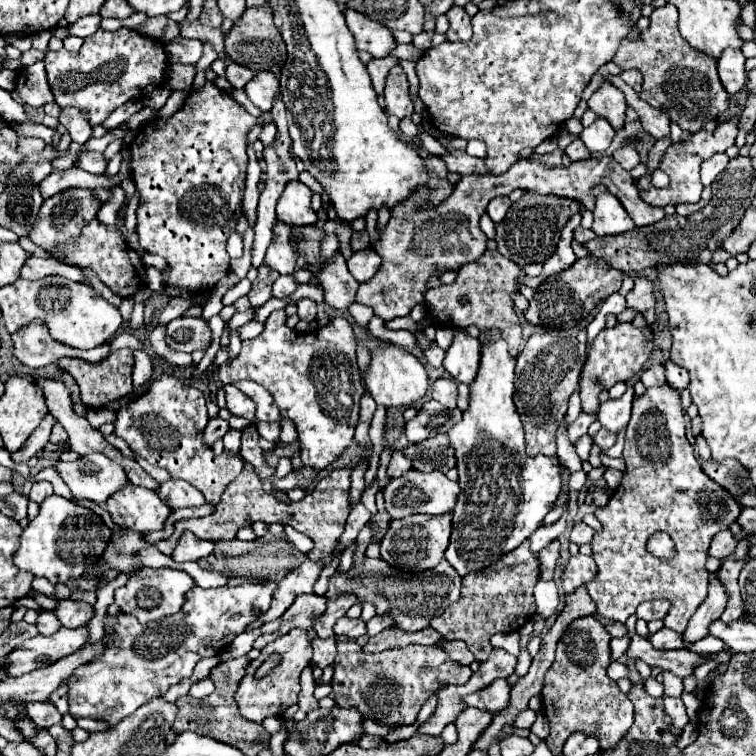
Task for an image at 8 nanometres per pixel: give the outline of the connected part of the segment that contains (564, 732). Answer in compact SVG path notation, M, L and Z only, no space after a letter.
M582 617L564 631L558 641L556 659L544 677L542 687L542 713L550 723L550 735L546 739L552 755L560 755L566 739L574 731L584 731L600 739L602 749L614 749L618 739L626 735L634 721L634 709L630 699L620 693L616 681L606 673L610 657L610 635L596 617Z

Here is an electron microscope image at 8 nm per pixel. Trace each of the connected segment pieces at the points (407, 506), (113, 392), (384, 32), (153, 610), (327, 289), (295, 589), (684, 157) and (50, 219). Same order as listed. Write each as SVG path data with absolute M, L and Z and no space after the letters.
M410 469L408 473L404 473L402 477L392 479L386 487L384 487L384 501L386 501L386 511L390 513L392 519L404 519L408 515L414 513L428 513L428 515L442 515L442 513L452 513L454 505L456 505L456 495L458 495L460 487L456 481L450 481L444 473L440 471L416 471Z
M120 349L114 351L110 357L106 357L100 363L88 363L84 359L70 359L70 357L62 357L56 363L60 363L62 369L66 369L66 373L70 373L76 381L92 381L92 385L84 385L80 389L80 397L82 403L92 407L92 409L100 409L106 407L108 403L132 393L132 367L134 367L134 355L130 349Z
M348 7L346 23L356 39L356 49L364 49L372 57L386 57L396 47L396 41L394 41L390 29L382 27L378 21L370 19L368 15L364 15L360 11L354 11Z
M144 567L138 575L130 577L130 581L114 593L114 597L116 597L114 603L124 613L134 615L140 623L148 623L148 621L164 619L168 615L178 613L180 607L182 607L182 603L184 603L184 595L186 595L186 591L190 591L190 587L194 587L194 581L184 571L170 569L170 567L162 567L162 569Z
M334 259L326 271L320 271L320 283L324 289L324 301L338 309L338 311L348 311L348 307L356 301L356 291L358 291L358 281L350 275L346 267L346 259Z
M306 559L300 567L296 567L294 571L288 571L286 577L282 579L278 591L274 593L274 603L270 607L270 611L266 611L266 615L262 615L262 623L268 623L276 617L280 617L296 599L296 595L300 593L312 593L322 569L326 565L322 563L312 563L310 559Z
M730 119L722 125L718 125L714 131L706 131L702 129L698 135L692 135L690 141L682 141L680 145L672 145L662 161L660 161L660 169L664 173L668 173L670 177L670 185L666 189L650 189L650 191L642 191L642 199L650 205L658 205L658 207L666 207L666 205L680 205L680 203L698 203L700 195L702 195L702 183L700 183L700 165L710 159L716 153L724 153L730 145L734 145L734 139L738 135L738 121Z
M66 189L66 191L60 191L52 197L48 197L44 203L42 203L42 209L38 213L38 221L36 221L36 227L34 231L30 231L30 239L44 247L48 253L54 253L54 257L62 257L62 251L58 249L60 245L64 245L68 239L76 239L82 231L82 227L86 223L90 223L90 219L96 219L96 213L98 213L98 199L90 193L90 189Z

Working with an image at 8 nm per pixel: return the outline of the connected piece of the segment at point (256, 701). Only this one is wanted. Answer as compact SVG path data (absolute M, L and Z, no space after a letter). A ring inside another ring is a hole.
M292 629L292 631L288 631L286 635L278 637L276 641L268 643L268 645L260 651L260 657L254 659L254 661L248 665L246 675L244 675L244 679L242 679L240 685L238 685L238 691L236 691L234 699L236 699L236 705L238 705L240 713L242 713L248 721L254 721L254 723L262 723L266 717L272 717L272 715L274 715L274 717L278 717L278 715L282 717L282 713L284 713L288 707L292 707L292 705L298 703L300 673L302 673L304 667L310 665L310 661L312 661L312 645L308 643L306 631L302 631L302 629ZM272 653L280 653L280 655L282 655L280 665L278 665L270 675L266 675L266 677L262 677L262 679L256 679L256 677L254 677L254 671L256 671L256 669L262 665L262 661L266 661L268 655L272 655Z

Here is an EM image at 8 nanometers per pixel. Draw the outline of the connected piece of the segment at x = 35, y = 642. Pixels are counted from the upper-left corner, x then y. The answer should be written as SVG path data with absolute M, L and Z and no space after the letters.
M82 625L78 629L62 627L50 637L36 635L24 641L12 651L12 655L2 659L2 663L8 665L10 677L20 677L38 667L48 667L50 663L62 659L62 655L70 655L70 651L78 651L78 647L82 647L86 641L88 625Z

